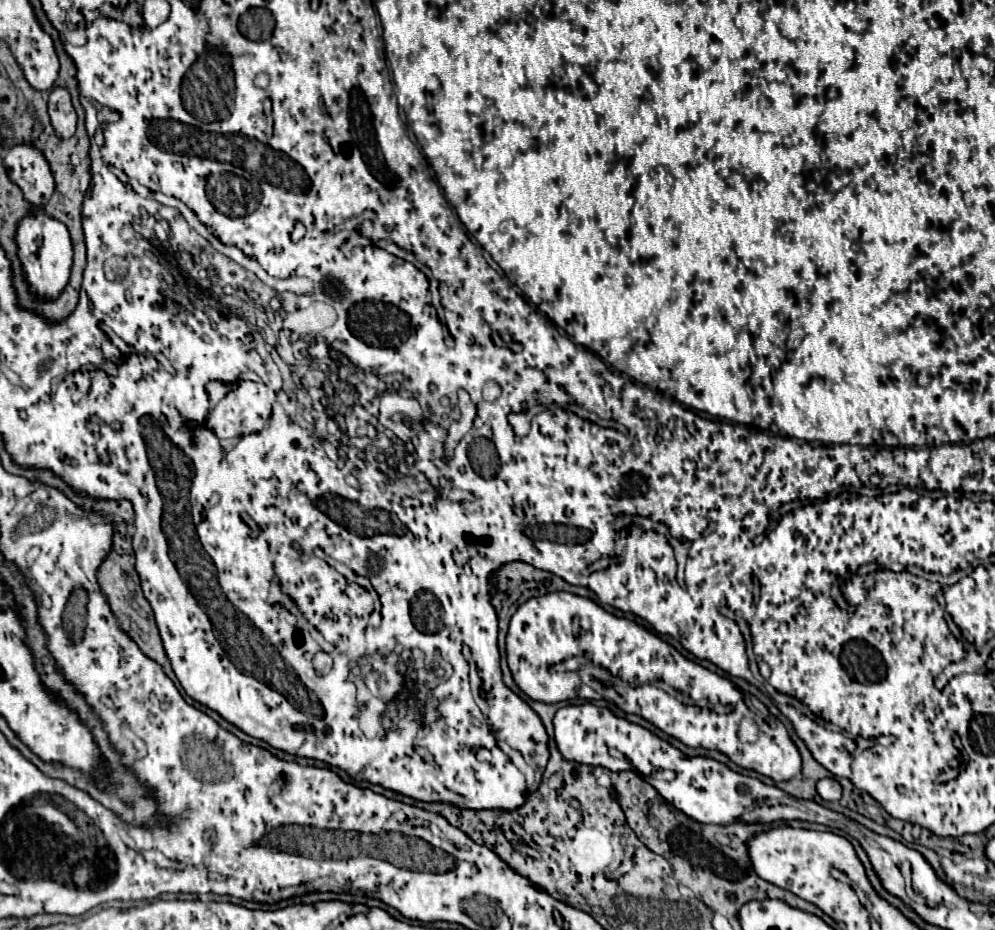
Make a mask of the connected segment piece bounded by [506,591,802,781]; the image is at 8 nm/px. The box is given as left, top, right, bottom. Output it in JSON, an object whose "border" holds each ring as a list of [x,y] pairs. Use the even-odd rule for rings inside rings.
{"border":[[[564,591],[528,599],[512,615],[506,635],[508,665],[516,685],[530,699],[542,703],[560,703],[576,697],[598,699],[598,693],[592,687],[582,685],[576,673],[556,673],[552,669],[580,653],[610,675],[622,679],[624,689],[618,689],[618,695],[624,697],[626,713],[644,717],[684,745],[720,751],[736,765],[772,777],[774,781],[788,781],[800,773],[800,753],[796,751],[786,727],[774,715],[752,711],[744,701],[744,693],[736,689],[734,683],[694,661],[688,661],[672,645],[638,623],[614,617],[594,601]],[[574,619],[580,623],[578,637],[574,637],[572,631]],[[744,717],[758,723],[758,741],[754,743],[742,743],[738,739],[738,725]]]}

